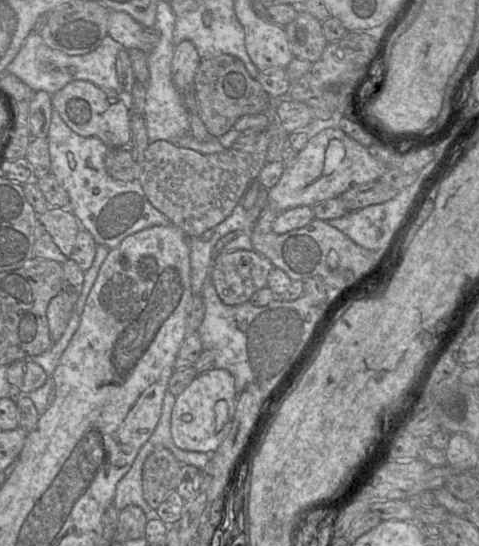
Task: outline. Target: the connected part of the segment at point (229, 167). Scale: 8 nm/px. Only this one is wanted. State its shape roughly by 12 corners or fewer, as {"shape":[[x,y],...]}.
{"shape":[[262,131],[213,154],[150,143],[148,200],[187,237],[223,222],[251,184]]}

